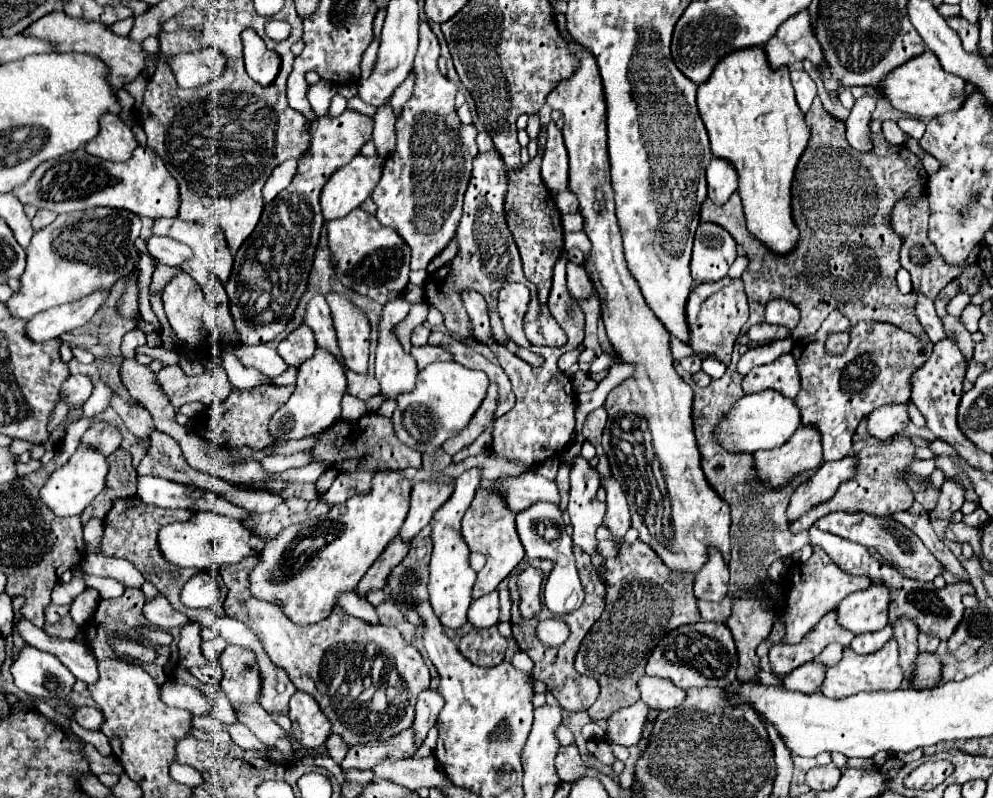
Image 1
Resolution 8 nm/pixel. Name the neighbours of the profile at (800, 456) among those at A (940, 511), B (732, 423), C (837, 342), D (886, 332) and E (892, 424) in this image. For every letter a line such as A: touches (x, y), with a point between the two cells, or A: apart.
A: apart
B: touches (779, 446)
C: apart
D: touches (819, 438)
E: apart

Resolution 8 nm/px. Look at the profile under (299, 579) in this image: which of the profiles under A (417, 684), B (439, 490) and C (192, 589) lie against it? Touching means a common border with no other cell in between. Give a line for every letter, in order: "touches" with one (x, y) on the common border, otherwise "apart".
A: touches (279, 605)
B: touches (407, 512)
C: apart

